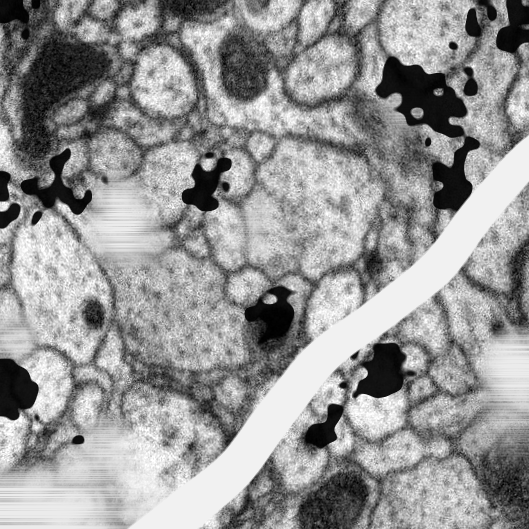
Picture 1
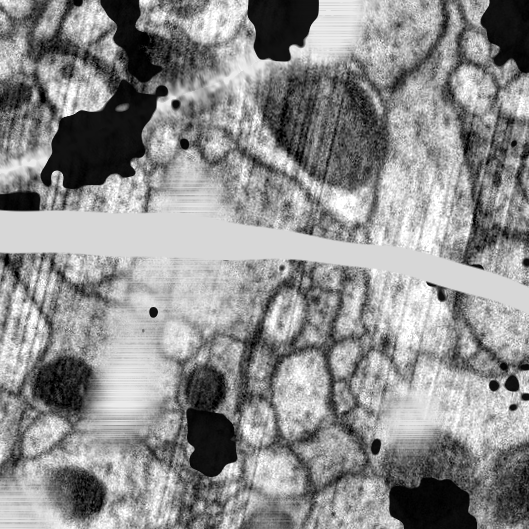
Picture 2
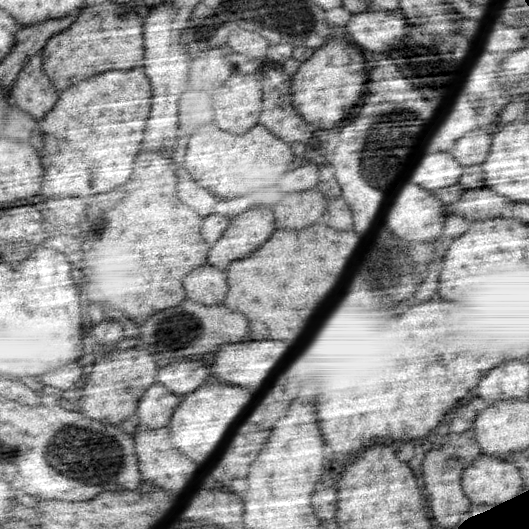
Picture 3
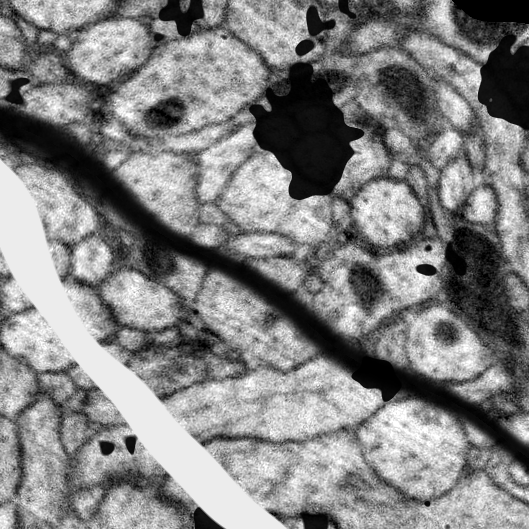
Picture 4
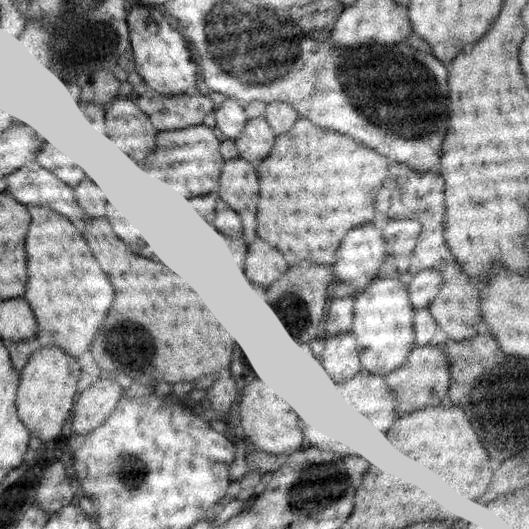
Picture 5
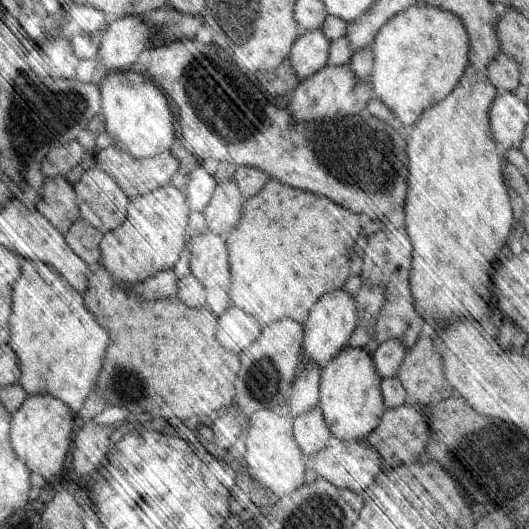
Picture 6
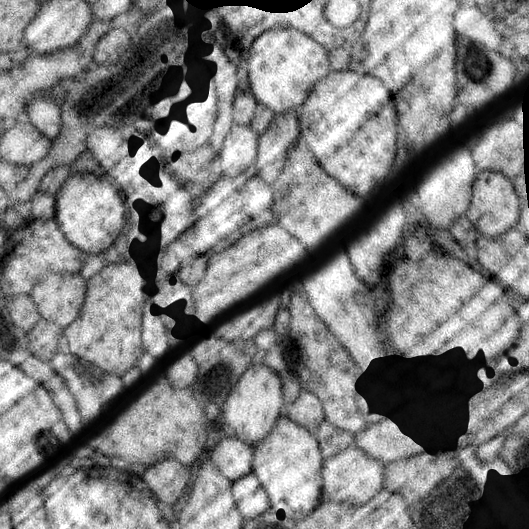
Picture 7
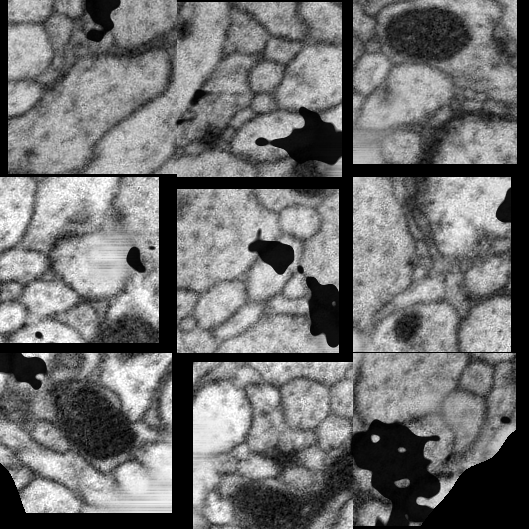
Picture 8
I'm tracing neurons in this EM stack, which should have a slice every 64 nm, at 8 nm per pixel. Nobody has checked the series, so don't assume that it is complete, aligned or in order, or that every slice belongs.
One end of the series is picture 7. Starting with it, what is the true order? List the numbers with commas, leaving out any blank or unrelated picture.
7, 4, 8, 1, 3, 6, 5, 2

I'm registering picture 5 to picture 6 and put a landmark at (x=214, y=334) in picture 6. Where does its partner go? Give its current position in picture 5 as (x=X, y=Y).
(x=245, y=267)

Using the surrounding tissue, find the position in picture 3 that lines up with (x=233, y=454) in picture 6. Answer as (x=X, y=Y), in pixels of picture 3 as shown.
(x=97, y=348)

